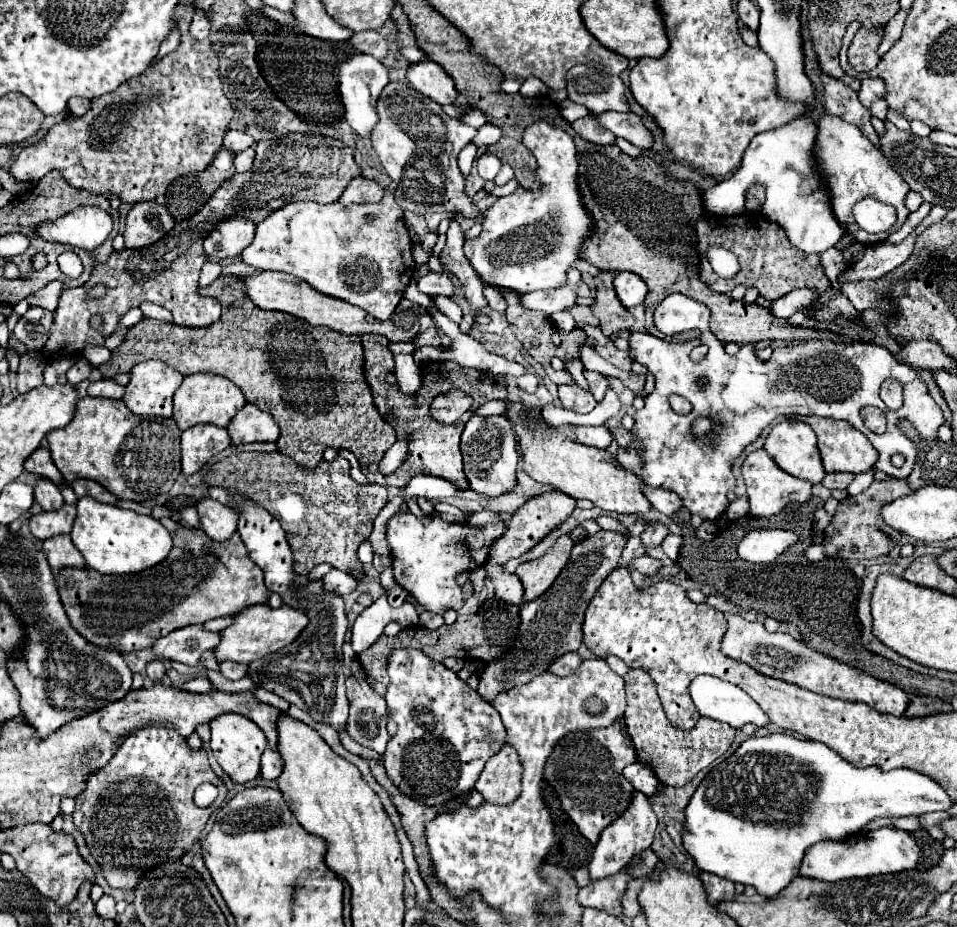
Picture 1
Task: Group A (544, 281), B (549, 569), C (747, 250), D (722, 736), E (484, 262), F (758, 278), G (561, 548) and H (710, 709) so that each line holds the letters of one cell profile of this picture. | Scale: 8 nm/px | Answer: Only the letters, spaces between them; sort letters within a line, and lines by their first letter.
A E
B G
C F
D
H

